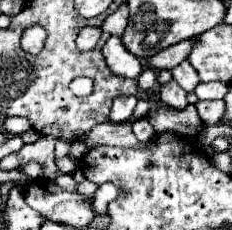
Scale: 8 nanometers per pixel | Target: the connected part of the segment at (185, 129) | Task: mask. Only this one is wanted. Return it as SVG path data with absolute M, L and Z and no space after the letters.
M156 99L158 109L148 117L150 125L154 127L156 133L164 131L174 131L178 135L192 135L202 129L202 119L196 111L196 106L189 104L183 110L172 109L164 101Z

